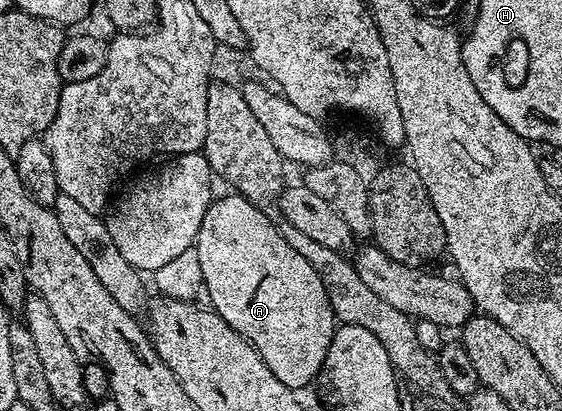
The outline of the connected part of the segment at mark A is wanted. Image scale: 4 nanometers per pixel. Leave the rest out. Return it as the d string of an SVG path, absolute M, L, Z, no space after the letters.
M236 193L228 194L222 199L221 196L214 198L203 217L203 225L199 225L195 246L199 253L204 294L209 294L212 310L257 350L267 369L271 369L283 385L294 389L302 389L308 383L310 386L321 372L323 357L327 357L327 345L331 345L335 330L333 310L323 281L319 281L319 273L287 245L278 224L273 224L258 204Z

